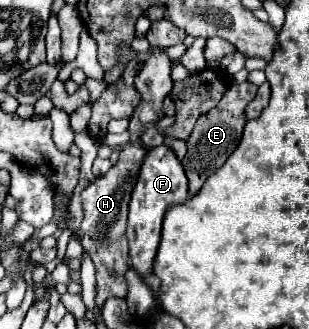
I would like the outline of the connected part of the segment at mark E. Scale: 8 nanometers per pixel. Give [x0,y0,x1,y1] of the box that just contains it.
[183,82,257,196]

